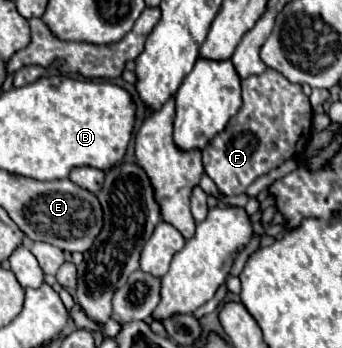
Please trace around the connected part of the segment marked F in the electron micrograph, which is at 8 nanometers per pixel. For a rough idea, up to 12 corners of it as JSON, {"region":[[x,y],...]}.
{"region":[[268,68],[202,150],[224,196],[302,154],[310,100]]}

